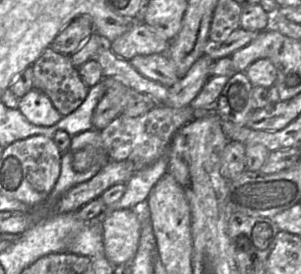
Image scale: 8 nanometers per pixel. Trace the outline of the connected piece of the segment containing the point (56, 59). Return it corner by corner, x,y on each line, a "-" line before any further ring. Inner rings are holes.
48,47
31,67
34,89
46,94
62,116
75,111
87,97
90,87
80,78
69,55

